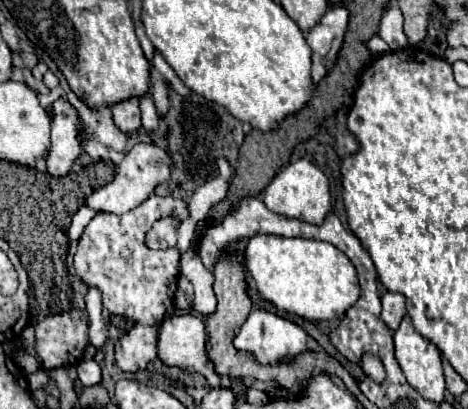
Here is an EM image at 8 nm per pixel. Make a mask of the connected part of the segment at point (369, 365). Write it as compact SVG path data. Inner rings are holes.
M364 356L362 362L360 362L360 366L362 366L364 374L368 374L370 378L374 378L376 382L382 382L384 376L386 376L382 362L378 358L374 358L374 356Z

